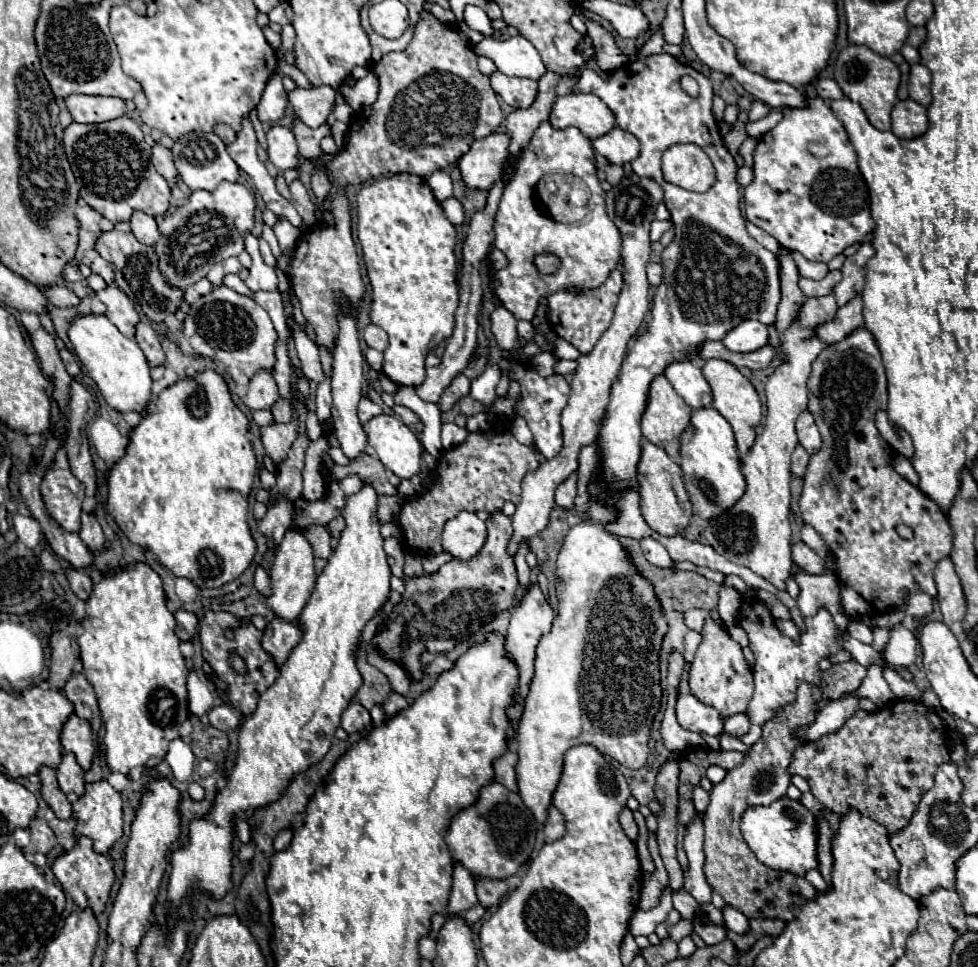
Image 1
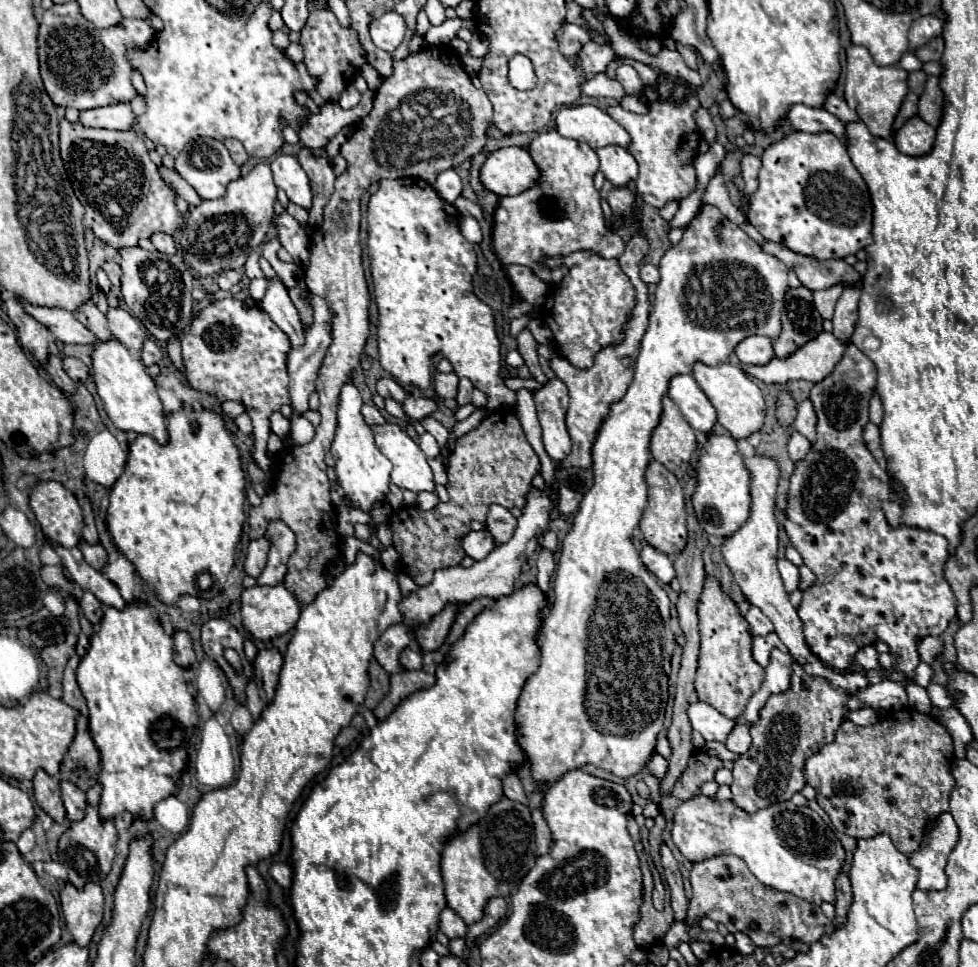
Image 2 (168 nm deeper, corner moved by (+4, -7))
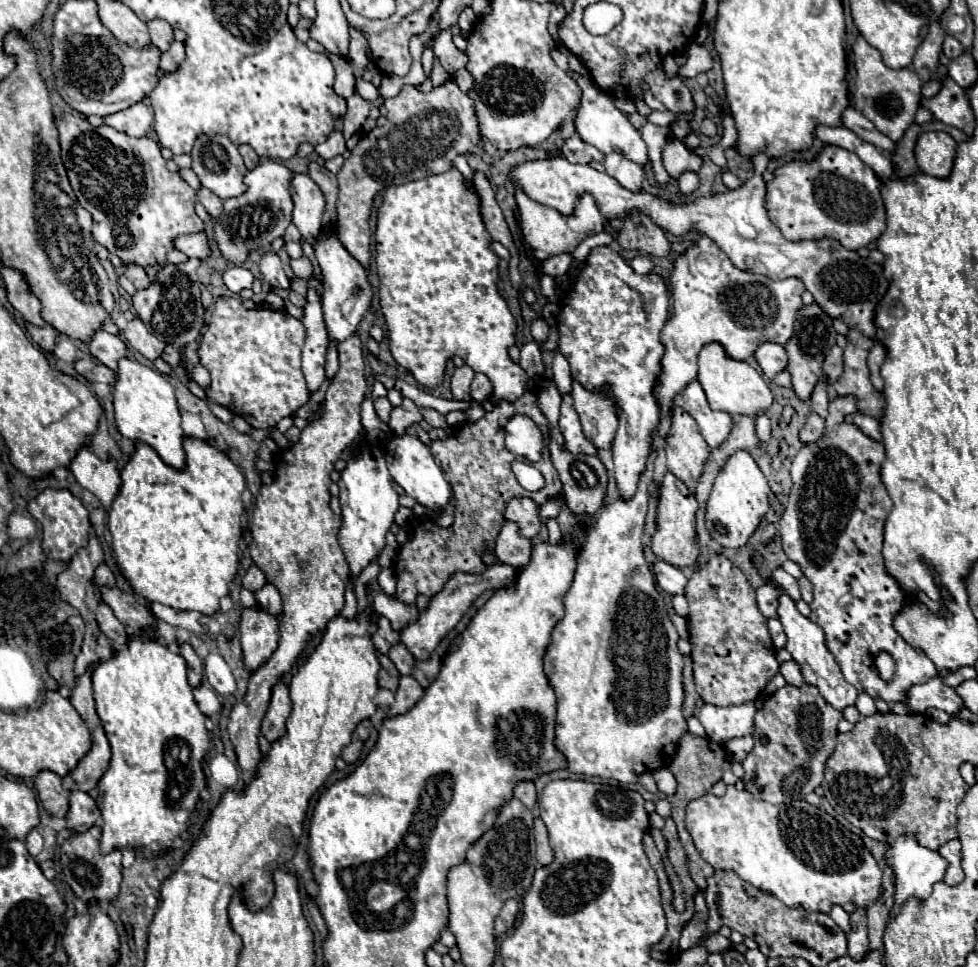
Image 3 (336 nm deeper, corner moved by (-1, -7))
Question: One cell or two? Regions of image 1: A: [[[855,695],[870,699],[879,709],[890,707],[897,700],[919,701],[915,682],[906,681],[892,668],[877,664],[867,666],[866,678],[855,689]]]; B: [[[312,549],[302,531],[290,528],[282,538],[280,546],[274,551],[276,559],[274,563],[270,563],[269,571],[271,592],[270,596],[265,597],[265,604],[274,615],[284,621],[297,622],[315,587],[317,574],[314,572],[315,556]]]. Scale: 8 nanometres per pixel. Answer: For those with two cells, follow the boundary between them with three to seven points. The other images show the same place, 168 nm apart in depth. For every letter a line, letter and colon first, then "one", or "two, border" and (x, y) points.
A: two, border (883, 668), (881, 670), (883, 679), (896, 700)
B: one

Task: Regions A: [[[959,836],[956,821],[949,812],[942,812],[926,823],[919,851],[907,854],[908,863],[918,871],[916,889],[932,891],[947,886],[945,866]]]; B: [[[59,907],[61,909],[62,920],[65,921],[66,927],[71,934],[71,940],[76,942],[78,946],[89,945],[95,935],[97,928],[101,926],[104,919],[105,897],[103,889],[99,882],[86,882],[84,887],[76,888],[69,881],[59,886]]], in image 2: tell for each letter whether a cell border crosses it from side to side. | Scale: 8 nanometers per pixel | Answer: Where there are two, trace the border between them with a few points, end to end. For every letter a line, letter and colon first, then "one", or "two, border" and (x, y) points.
A: one
B: one

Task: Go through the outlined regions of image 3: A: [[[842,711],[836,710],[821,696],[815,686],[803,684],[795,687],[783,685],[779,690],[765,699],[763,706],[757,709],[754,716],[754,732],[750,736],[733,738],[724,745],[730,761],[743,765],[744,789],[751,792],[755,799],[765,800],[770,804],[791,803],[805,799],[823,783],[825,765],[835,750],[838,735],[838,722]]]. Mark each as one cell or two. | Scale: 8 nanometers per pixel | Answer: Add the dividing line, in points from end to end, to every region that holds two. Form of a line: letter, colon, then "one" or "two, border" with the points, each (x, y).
A: two, border (752, 735), (753, 747), (742, 762)

